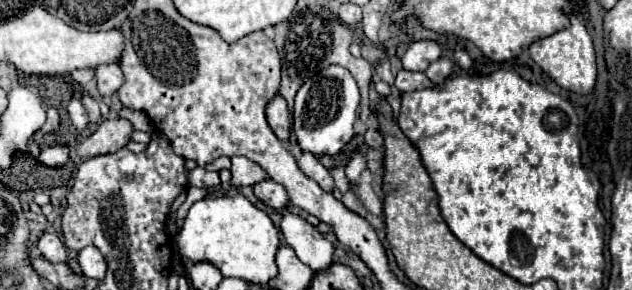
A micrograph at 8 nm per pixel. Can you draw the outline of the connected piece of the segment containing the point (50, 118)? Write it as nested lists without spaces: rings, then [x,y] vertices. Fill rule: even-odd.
[[[49,107],[47,109],[47,123],[45,123],[45,127],[41,131],[43,133],[53,133],[57,129],[59,129],[59,113],[53,107]]]

